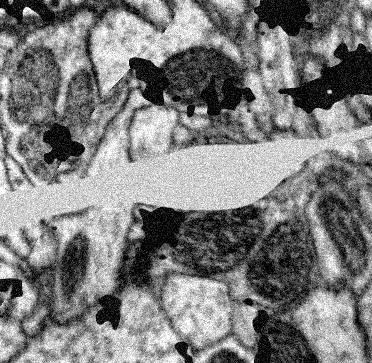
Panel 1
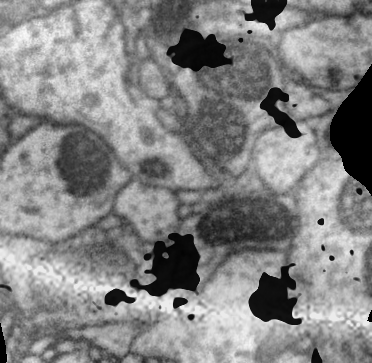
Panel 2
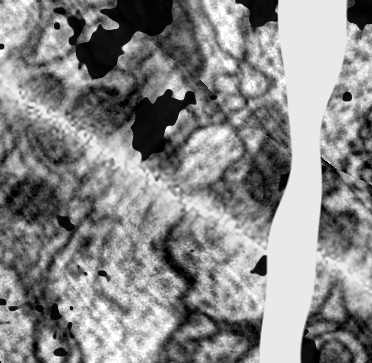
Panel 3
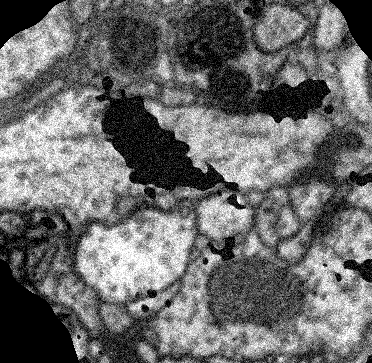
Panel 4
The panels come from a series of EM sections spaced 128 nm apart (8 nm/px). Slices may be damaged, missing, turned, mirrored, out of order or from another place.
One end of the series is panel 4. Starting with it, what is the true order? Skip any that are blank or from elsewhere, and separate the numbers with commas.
4, 3, 2, 1

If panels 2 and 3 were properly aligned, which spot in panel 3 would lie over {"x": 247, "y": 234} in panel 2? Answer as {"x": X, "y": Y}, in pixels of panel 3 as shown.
{"x": 191, "y": 37}

